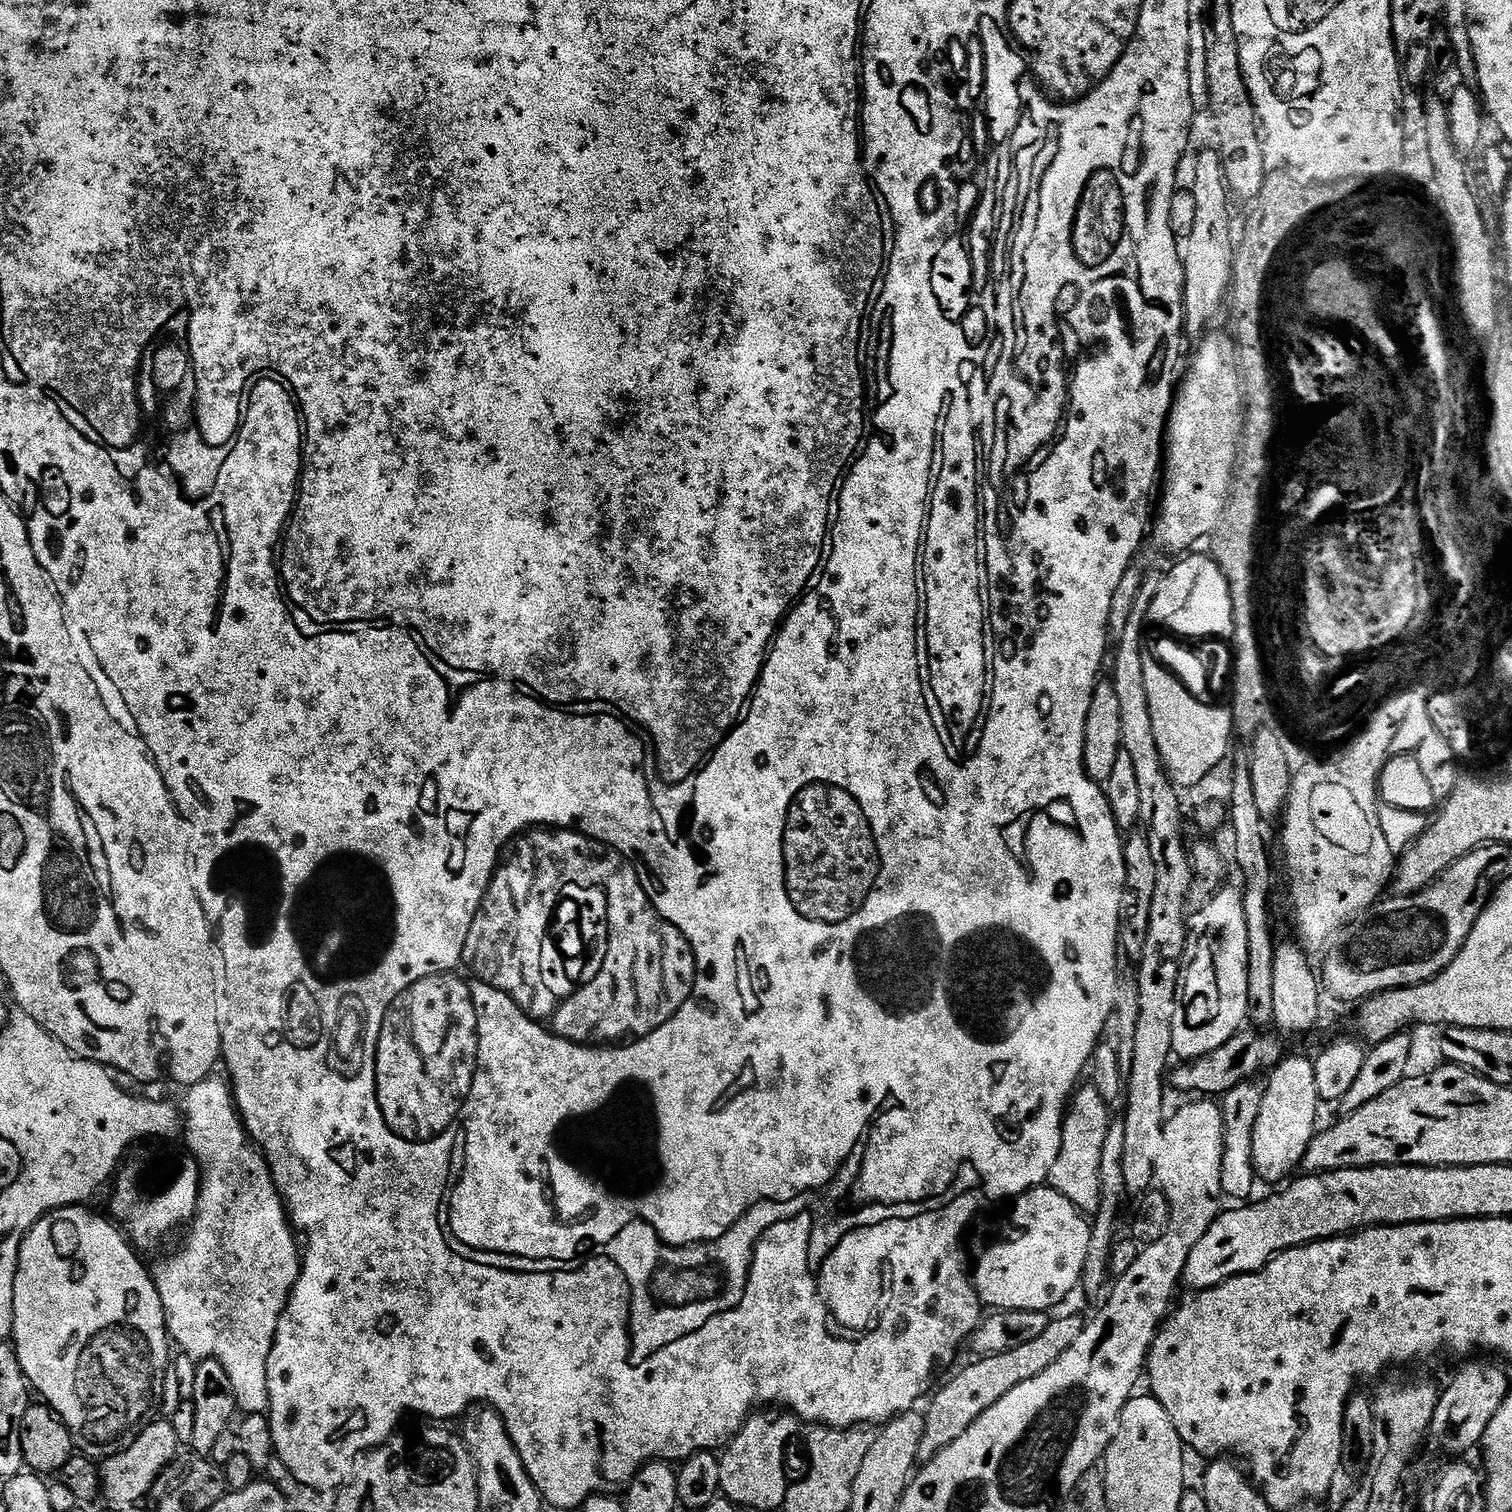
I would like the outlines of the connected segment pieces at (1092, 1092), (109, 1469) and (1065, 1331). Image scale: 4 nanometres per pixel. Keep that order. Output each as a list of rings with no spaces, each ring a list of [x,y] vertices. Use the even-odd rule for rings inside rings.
[[[1081,1087],[1071,1097],[1064,1113],[1062,1146],[1052,1167],[1050,1184],[1051,1187],[1057,1188],[1061,1194],[1070,1198],[1081,1212],[1095,1214],[1100,1209],[1102,1146],[1106,1143],[1106,1134],[1110,1123],[1110,1115],[1108,1116],[1110,1106],[1102,1098],[1102,1094],[1098,1092],[1096,1087],[1087,1087]]]
[[[167,1419],[156,1420],[145,1423],[139,1429],[138,1435],[129,1443],[121,1452],[115,1452],[113,1456],[107,1457],[102,1464],[102,1492],[105,1496],[116,1504],[136,1504],[140,1499],[147,1497],[151,1493],[154,1482],[158,1478],[158,1474],[162,1474],[162,1470],[178,1455],[178,1441],[171,1423]]]
[[[1056,1316],[1050,1320],[1042,1334],[1021,1339],[1004,1352],[981,1355],[974,1359],[976,1361],[973,1364],[966,1365],[953,1380],[946,1381],[937,1390],[936,1397],[933,1398],[932,1405],[924,1416],[924,1433],[919,1459],[924,1462],[931,1460],[943,1448],[950,1446],[950,1442],[962,1438],[962,1434],[970,1430],[972,1423],[982,1418],[982,1414],[986,1414],[986,1410],[990,1410],[994,1402],[1010,1394],[1014,1386],[1022,1386],[1022,1382],[1054,1366],[1054,1362],[1058,1362],[1058,1358],[1062,1358],[1062,1354],[1066,1354],[1066,1350],[1070,1350],[1074,1342],[1078,1342],[1078,1338],[1084,1333],[1085,1323],[1085,1317]],[[943,1428],[948,1432],[940,1432]]]

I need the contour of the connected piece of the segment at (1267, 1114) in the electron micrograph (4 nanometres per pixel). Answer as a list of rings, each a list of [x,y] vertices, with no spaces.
[[[1285,1055],[1267,1076],[1268,1084],[1263,1085],[1262,1110],[1258,1110],[1258,1122],[1254,1126],[1254,1166],[1257,1177],[1263,1183],[1265,1180],[1268,1184],[1279,1185],[1293,1175],[1291,1172],[1295,1168],[1303,1165],[1306,1150],[1318,1131],[1316,1111],[1322,1107],[1322,1101],[1314,1082],[1314,1063],[1311,1059]]]

